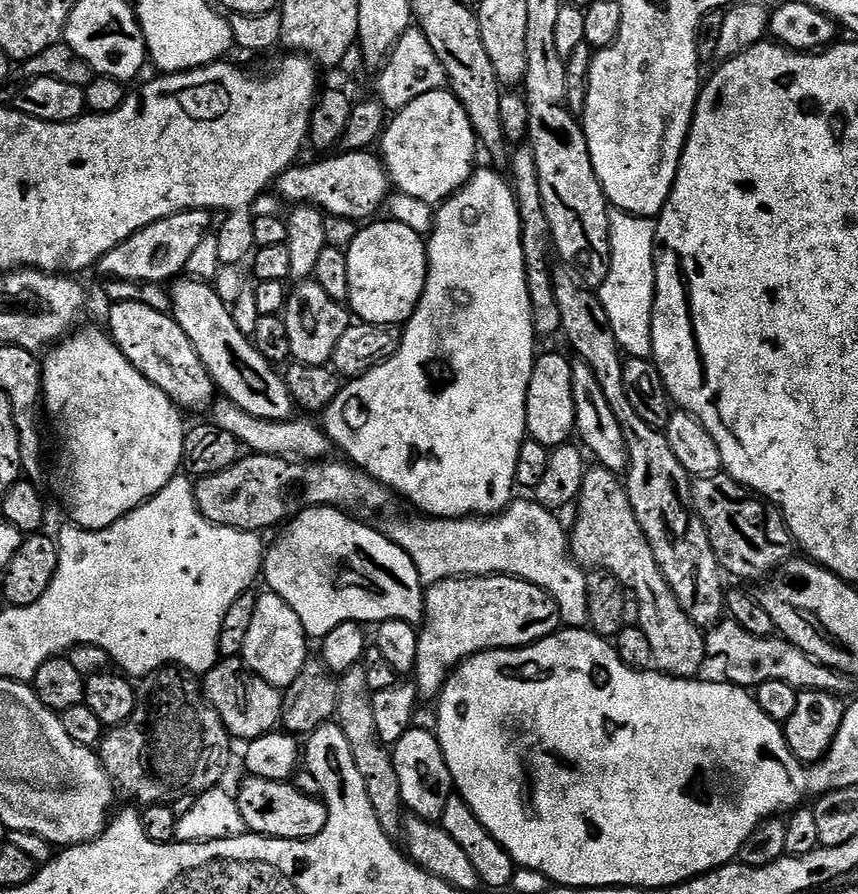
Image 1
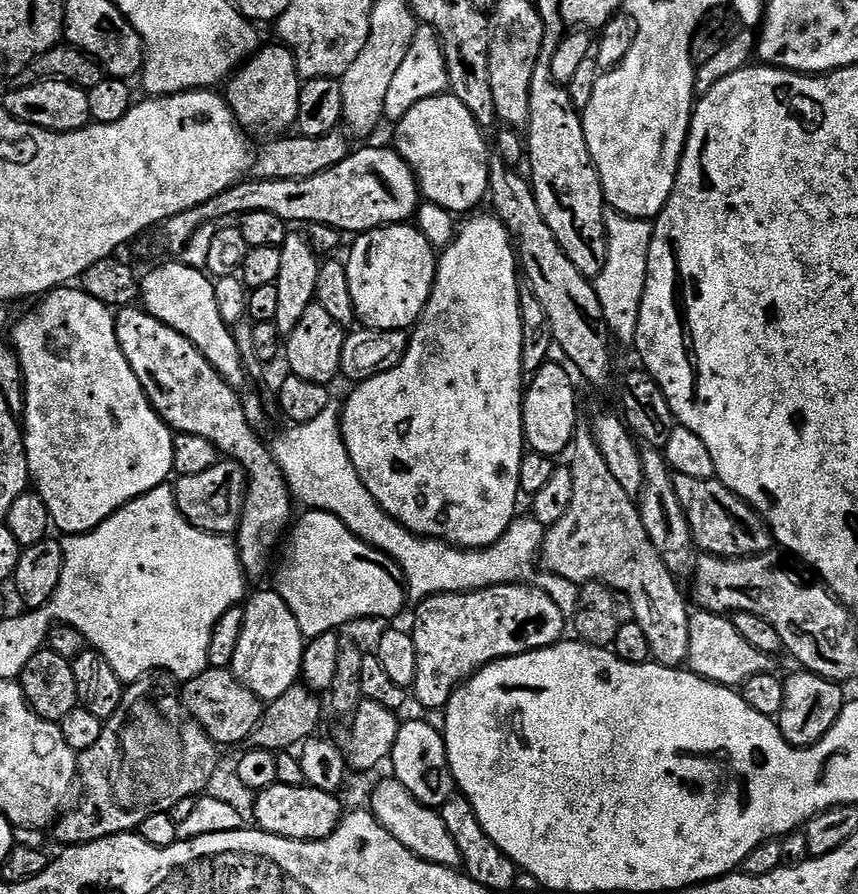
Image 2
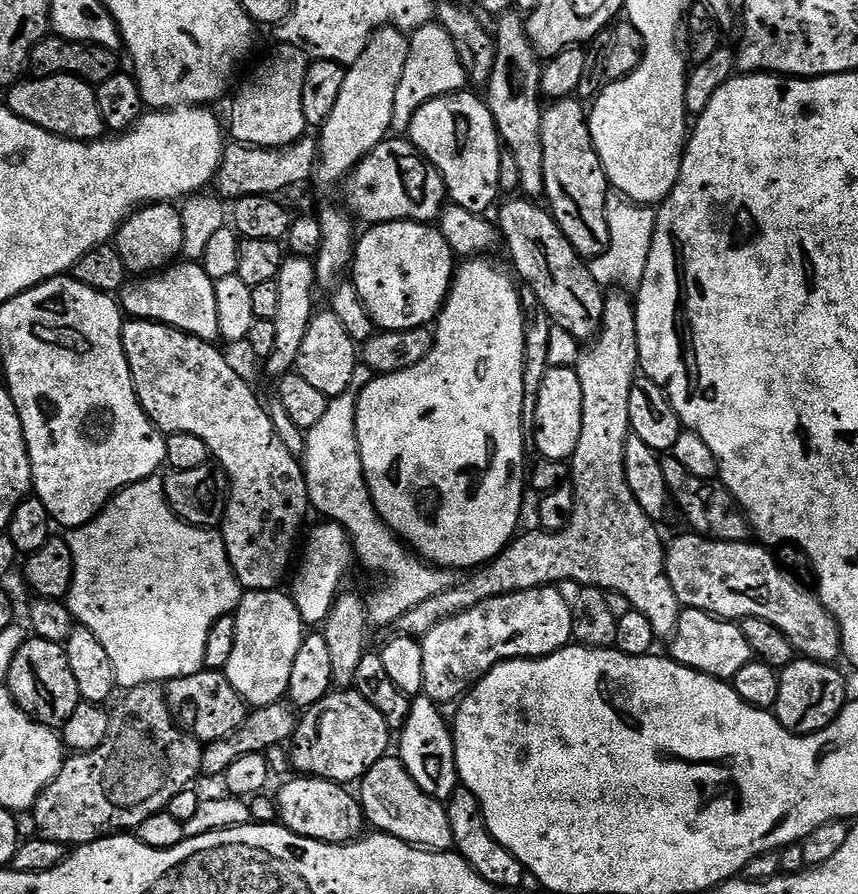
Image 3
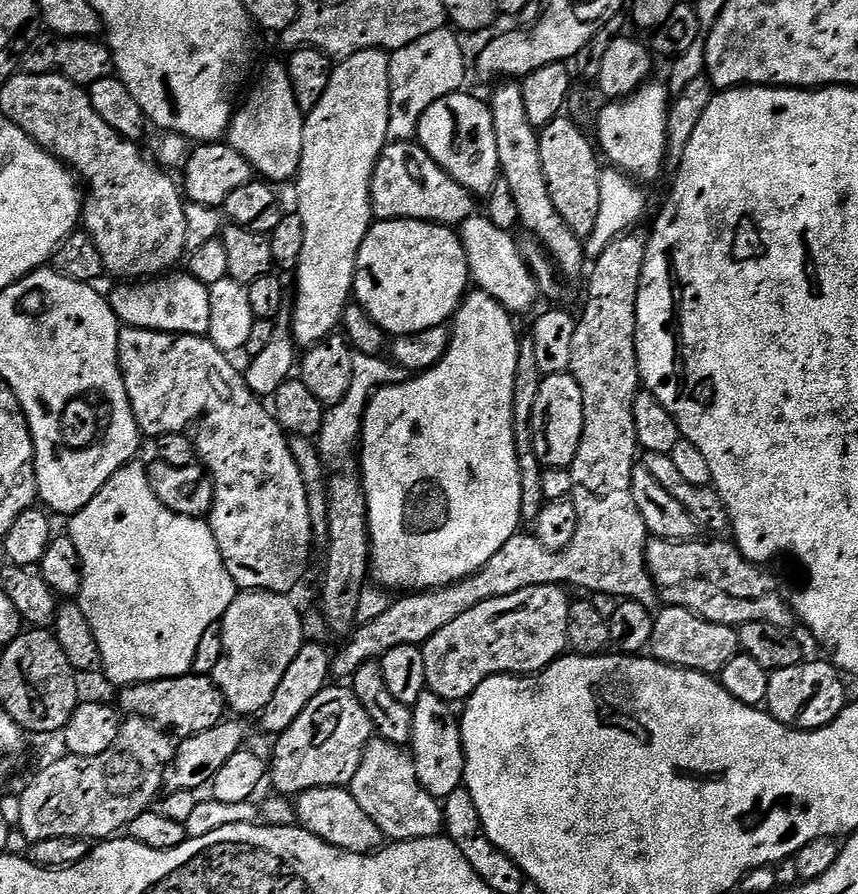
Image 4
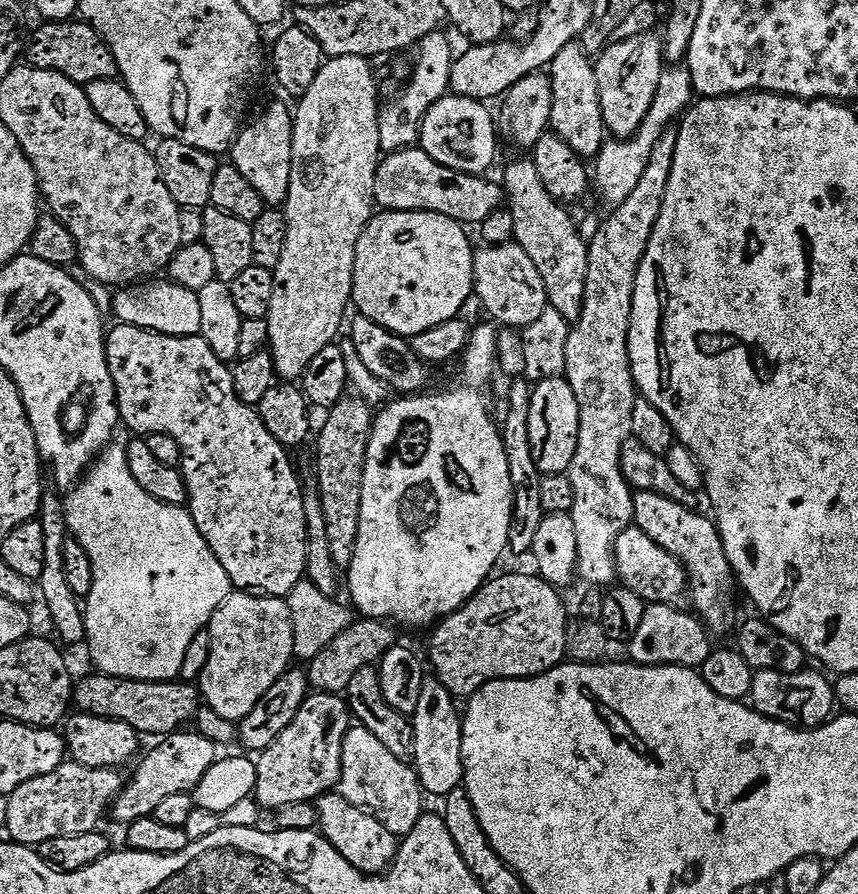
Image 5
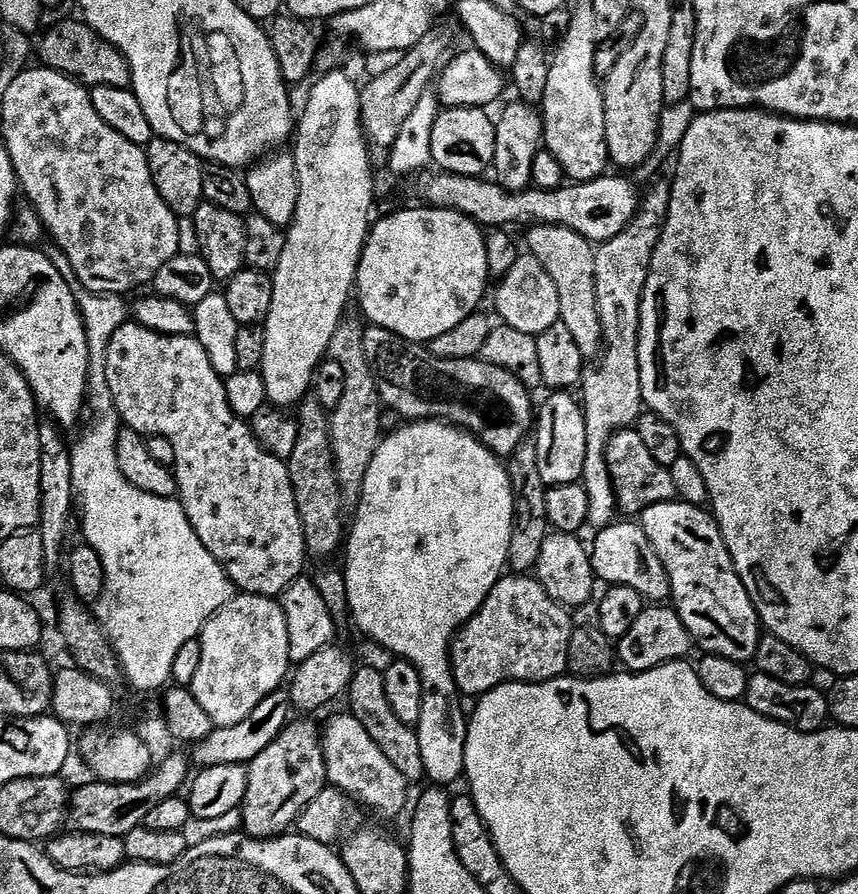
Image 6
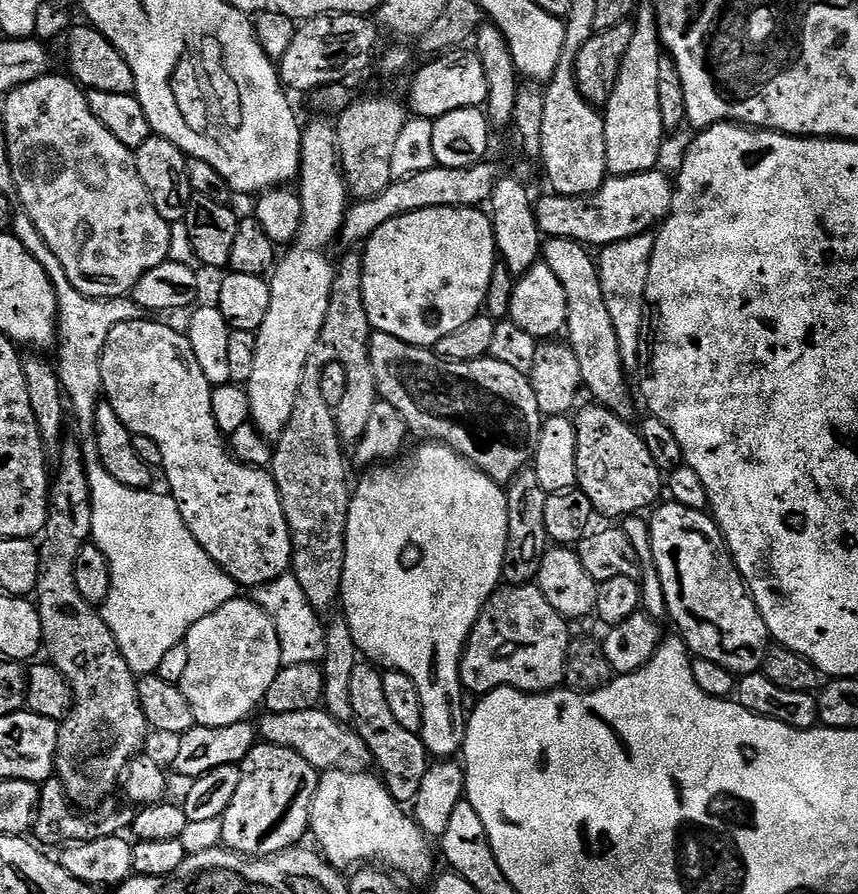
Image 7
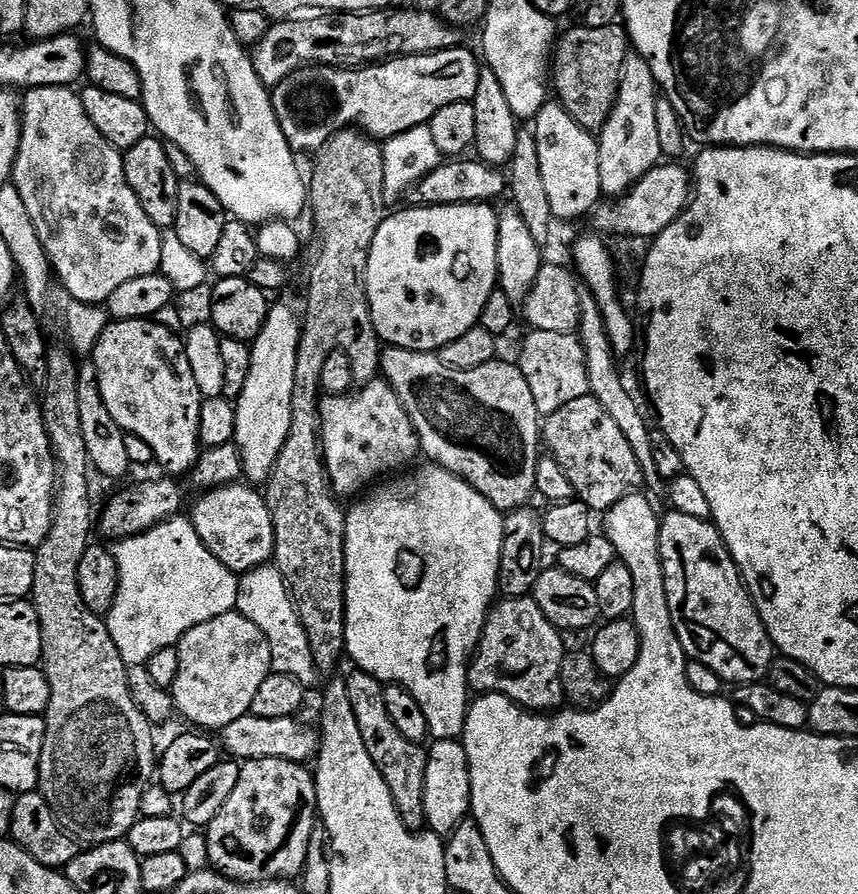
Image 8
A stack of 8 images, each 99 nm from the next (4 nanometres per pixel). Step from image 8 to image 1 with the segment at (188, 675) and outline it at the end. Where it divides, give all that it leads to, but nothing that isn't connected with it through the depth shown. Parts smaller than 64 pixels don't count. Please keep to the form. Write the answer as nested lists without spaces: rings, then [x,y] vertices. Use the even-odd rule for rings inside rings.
[[[269,590],[261,591],[256,598],[254,618],[250,621],[250,630],[246,633],[246,646],[242,653],[248,671],[278,689],[288,689],[301,676],[304,664],[310,659],[308,644],[310,640],[305,635],[302,622],[298,620],[298,614],[278,594]]]

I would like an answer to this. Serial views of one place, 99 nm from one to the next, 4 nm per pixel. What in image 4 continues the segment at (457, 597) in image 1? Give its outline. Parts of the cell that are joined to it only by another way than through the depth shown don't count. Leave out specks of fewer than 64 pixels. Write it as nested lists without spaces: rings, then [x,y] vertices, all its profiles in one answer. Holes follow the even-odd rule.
[[[555,584],[520,590],[518,594],[482,602],[482,606],[466,610],[462,618],[454,618],[450,626],[442,626],[422,645],[427,691],[449,702],[464,702],[491,676],[543,672],[569,647],[570,597],[564,591]]]

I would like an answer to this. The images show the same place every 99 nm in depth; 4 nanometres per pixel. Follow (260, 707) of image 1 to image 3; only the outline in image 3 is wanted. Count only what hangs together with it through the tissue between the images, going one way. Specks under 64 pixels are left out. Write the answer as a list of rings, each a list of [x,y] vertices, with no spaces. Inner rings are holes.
[[[201,670],[177,680],[167,681],[166,695],[168,708],[172,711],[177,725],[201,742],[225,740],[244,725],[250,711],[249,705],[244,703],[238,690],[230,686],[228,677],[220,670]]]

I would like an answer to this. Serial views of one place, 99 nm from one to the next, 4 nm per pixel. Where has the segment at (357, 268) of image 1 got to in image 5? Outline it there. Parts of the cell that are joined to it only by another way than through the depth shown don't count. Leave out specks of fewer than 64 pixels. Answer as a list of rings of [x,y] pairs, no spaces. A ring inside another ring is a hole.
[[[393,211],[391,215],[377,230],[372,245],[369,248],[367,245],[362,267],[356,274],[354,304],[364,311],[365,321],[377,324],[379,328],[385,328],[396,336],[424,338],[435,333],[435,328],[450,323],[467,306],[468,299],[473,299],[477,253],[472,250],[469,229],[457,220],[433,216],[427,212]]]

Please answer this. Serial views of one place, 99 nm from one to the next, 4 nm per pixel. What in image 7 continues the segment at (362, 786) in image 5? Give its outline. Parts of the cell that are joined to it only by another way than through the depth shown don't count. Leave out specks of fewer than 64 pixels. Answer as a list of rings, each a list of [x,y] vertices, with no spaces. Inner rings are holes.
[[[298,710],[294,714],[268,712],[265,717],[258,724],[263,743],[294,750],[318,770],[339,768],[347,765],[347,760],[360,760],[366,756],[366,747],[359,735],[347,723],[334,719],[326,710]]]

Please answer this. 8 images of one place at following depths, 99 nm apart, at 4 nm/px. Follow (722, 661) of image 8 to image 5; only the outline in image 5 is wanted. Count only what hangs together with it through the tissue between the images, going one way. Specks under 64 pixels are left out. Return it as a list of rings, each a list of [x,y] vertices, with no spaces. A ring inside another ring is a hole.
[[[642,492],[635,497],[635,527],[654,538],[654,542],[658,542],[658,546],[662,546],[669,554],[677,556],[684,565],[687,579],[691,581],[691,607],[703,617],[713,633],[724,632],[732,620],[732,591],[737,591],[738,581],[715,519],[708,517],[707,520],[700,514],[699,511],[676,504],[653,492]]]

